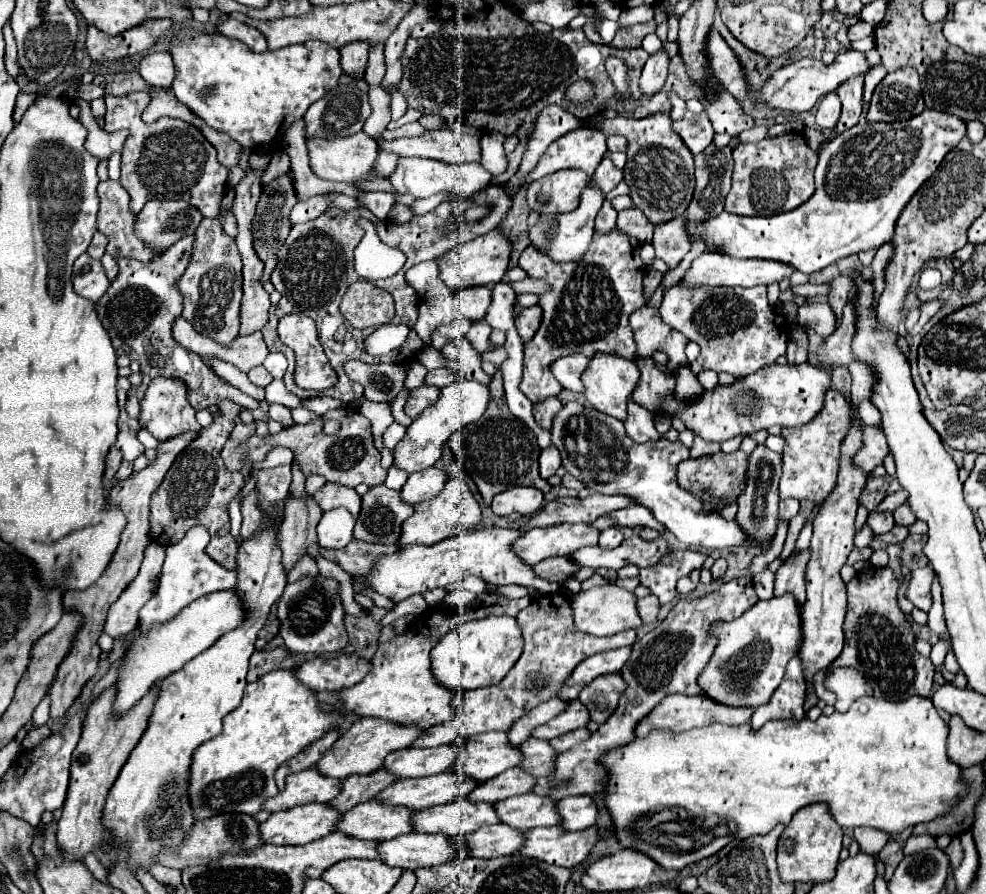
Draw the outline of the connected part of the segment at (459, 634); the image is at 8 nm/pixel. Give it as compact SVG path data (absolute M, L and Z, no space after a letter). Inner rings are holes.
M488 616L458 624L432 650L432 674L450 690L474 690L498 684L522 654L524 638L516 618Z

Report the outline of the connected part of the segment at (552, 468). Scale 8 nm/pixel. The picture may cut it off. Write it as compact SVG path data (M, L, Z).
M548 446L546 450L542 450L542 454L540 454L540 476L544 480L548 480L550 476L554 476L560 466L562 466L562 458L560 458L558 448Z

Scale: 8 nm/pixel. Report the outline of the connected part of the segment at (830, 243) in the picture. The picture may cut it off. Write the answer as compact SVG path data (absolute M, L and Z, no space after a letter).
M924 110L922 114L904 120L904 122L866 122L856 124L854 128L842 132L834 140L826 144L826 150L818 156L816 166L816 192L808 202L798 206L792 212L784 212L778 216L736 216L722 212L714 220L704 224L688 224L690 238L704 238L708 246L718 246L722 252L734 258L766 258L766 260L782 260L786 264L794 264L796 270L804 274L818 272L840 258L858 254L862 250L880 248L890 242L896 230L896 222L910 202L910 198L918 192L918 188L938 170L942 160L956 144L966 136L966 122L950 116L946 112Z

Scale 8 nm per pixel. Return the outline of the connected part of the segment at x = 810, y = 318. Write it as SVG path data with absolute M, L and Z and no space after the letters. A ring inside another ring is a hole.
M806 302L798 306L798 324L802 328L812 328L818 336L830 336L836 330L836 316L830 312L828 304Z

